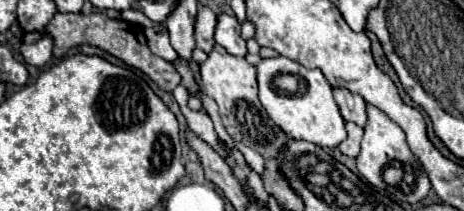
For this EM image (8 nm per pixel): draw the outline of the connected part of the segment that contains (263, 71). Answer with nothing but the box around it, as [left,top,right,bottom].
[257,56,347,148]

